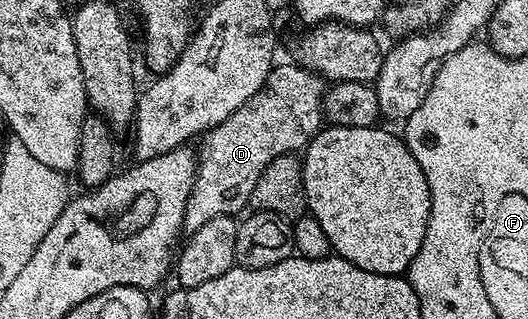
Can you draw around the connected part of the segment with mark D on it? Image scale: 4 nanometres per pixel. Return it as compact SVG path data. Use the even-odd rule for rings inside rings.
M294 62L276 63L263 88L257 90L245 106L233 110L225 122L202 137L203 145L197 148L193 190L189 194L183 219L188 233L205 226L209 218L242 213L242 208L246 209L251 203L253 186L257 186L261 170L265 170L273 158L306 149L311 137L321 131L325 120L321 103L324 91L325 81L317 73Z

